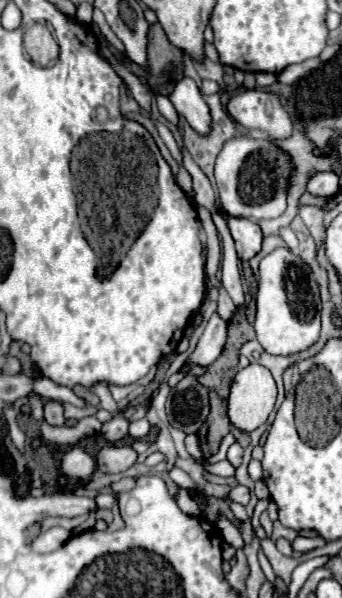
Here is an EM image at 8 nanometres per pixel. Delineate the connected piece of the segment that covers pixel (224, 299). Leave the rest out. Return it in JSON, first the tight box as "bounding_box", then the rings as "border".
{"bounding_box":[215,281,237,322],"border":[[[217,281],[215,287],[218,289],[218,293],[219,293],[217,313],[223,320],[229,322],[234,312],[236,311],[237,307],[232,302],[231,298],[223,288],[220,281]]]}

